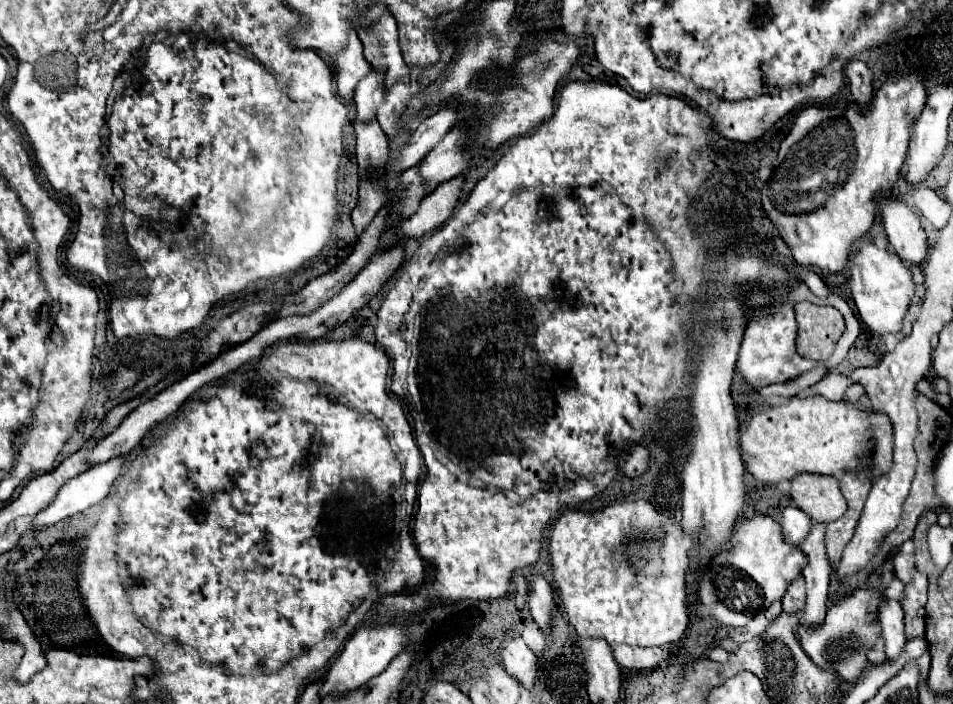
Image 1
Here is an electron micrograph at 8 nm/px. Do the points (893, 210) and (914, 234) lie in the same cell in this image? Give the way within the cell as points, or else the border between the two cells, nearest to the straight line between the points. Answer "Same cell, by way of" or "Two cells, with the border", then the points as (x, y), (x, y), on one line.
Same cell, by way of (900, 225)

